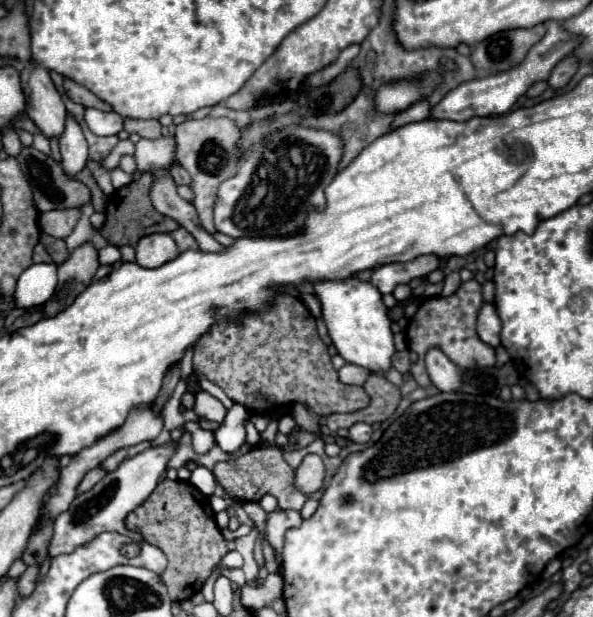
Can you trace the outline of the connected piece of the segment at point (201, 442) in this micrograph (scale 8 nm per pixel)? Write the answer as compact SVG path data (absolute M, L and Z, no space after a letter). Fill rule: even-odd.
M185 422L185 428L191 432L193 436L193 446L195 446L195 452L203 454L207 452L213 444L215 444L215 438L213 438L213 432L207 432L199 426L199 422Z

